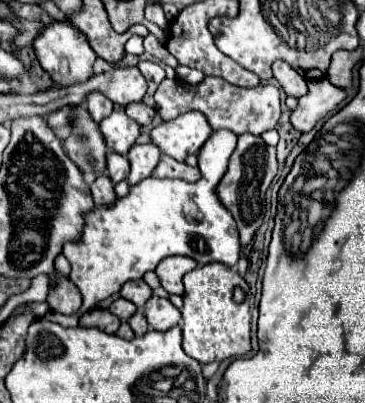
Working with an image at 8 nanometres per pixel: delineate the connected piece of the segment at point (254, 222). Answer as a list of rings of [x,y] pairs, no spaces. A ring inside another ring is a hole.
[[[250,133],[240,135],[236,151],[230,157],[230,167],[218,185],[218,197],[236,219],[242,245],[248,245],[252,241],[254,233],[264,221],[264,199],[274,175],[276,175],[276,147],[266,145],[262,137],[254,137]]]

